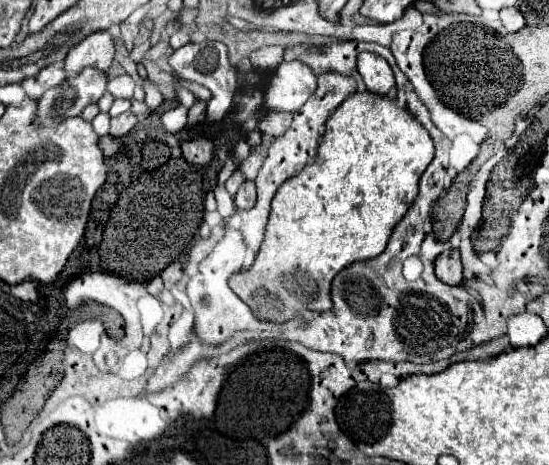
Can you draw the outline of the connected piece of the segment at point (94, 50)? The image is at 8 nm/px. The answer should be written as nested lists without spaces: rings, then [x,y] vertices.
[[[94,32],[70,50],[70,54],[64,60],[64,70],[68,76],[78,74],[88,66],[108,72],[112,60],[114,60],[114,42],[110,38],[110,32]]]

